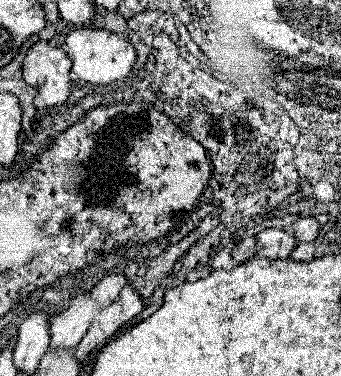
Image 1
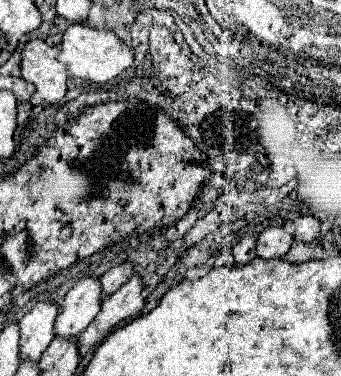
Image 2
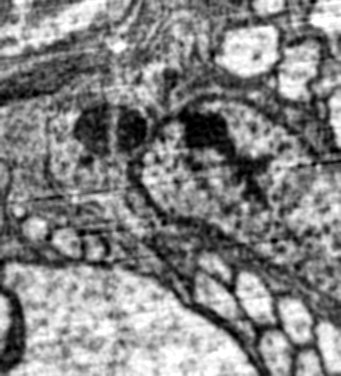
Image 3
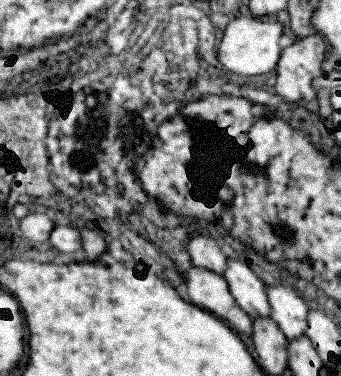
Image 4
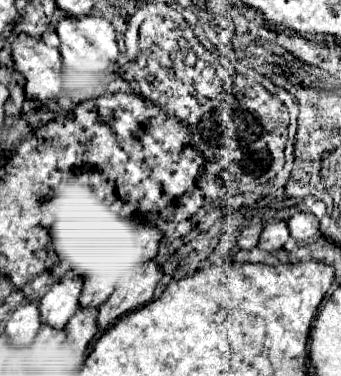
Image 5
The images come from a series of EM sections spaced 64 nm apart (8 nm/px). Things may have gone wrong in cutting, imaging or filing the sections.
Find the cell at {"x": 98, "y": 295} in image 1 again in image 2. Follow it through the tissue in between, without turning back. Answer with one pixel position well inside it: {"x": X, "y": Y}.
{"x": 115, "y": 278}

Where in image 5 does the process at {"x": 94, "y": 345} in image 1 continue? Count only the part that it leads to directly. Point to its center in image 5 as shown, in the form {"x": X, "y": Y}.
{"x": 138, "y": 283}

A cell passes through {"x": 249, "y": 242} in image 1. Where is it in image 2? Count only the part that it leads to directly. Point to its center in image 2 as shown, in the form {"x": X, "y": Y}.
{"x": 244, "y": 251}

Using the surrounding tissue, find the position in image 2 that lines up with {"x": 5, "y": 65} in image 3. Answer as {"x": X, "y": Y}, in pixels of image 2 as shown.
{"x": 335, "y": 65}

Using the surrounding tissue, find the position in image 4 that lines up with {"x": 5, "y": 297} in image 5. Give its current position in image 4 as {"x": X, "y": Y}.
{"x": 335, "y": 297}

